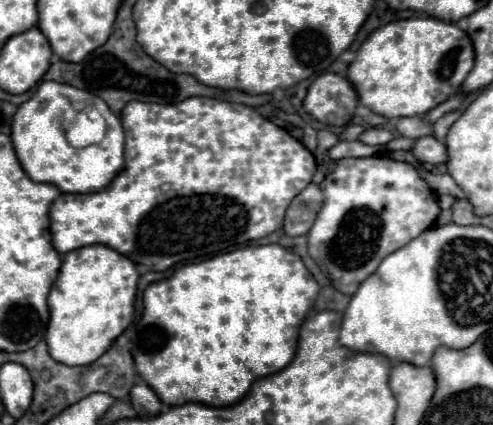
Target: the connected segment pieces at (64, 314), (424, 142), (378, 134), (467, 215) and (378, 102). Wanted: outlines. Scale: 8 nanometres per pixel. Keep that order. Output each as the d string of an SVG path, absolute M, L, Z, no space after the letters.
M88 245L68 251L48 295L50 323L46 343L48 351L52 351L52 359L64 365L88 365L104 355L134 319L138 277L136 263L106 245Z
M420 137L414 147L412 147L412 155L420 161L420 163L430 163L430 165L442 165L448 161L448 153L446 153L446 145L444 141L436 139L436 137Z
M370 127L360 135L360 141L368 145L386 145L392 139L394 139L394 133L388 129L380 129L380 127Z
M462 199L462 201L456 201L452 205L452 221L454 223L460 223L460 225L472 225L472 215L474 215L474 209L472 205Z
M414 17L392 21L380 29L376 29L358 49L356 59L348 67L348 79L356 87L362 105L370 107L374 113L384 115L388 119L394 117L412 117L424 115L442 101L446 101L452 93L456 93L468 73L474 67L474 47L472 39L464 29L456 23L440 21L434 17Z

